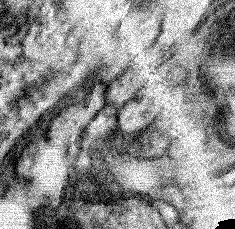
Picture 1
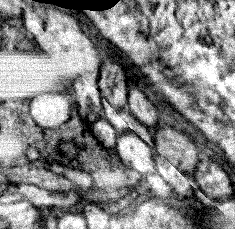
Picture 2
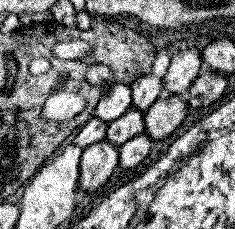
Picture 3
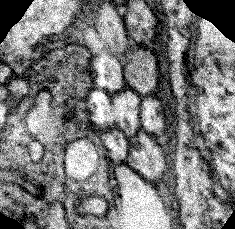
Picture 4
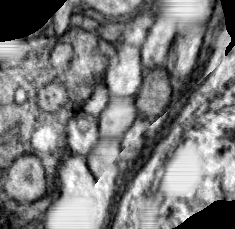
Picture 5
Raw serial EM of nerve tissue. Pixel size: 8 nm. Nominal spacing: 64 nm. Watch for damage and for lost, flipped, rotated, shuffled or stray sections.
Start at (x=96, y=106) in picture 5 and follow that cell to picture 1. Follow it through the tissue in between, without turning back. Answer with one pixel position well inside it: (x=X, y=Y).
(x=133, y=116)

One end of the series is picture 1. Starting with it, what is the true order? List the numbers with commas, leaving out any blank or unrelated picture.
1, 3, 4, 2, 5

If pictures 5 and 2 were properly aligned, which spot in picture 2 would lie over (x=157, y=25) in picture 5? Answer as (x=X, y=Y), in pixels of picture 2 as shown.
(x=179, y=191)

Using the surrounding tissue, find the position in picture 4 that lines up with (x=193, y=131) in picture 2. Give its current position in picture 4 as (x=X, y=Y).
(x=161, y=64)

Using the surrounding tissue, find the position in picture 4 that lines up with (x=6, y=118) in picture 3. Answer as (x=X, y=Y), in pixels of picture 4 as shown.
(x=61, y=206)

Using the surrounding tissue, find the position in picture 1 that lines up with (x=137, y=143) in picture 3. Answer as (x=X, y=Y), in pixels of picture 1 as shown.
(x=108, y=79)

